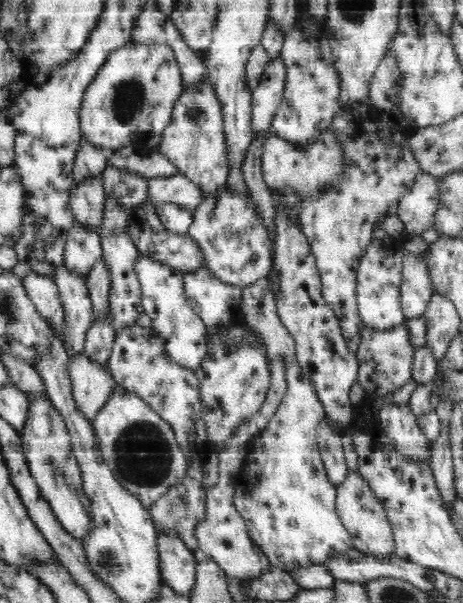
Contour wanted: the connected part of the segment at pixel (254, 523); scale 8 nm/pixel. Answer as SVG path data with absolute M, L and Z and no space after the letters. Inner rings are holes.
M286 356L284 363L286 391L264 432L248 444L244 466L240 474L234 476L233 503L245 522L251 542L255 543L264 560L272 567L288 572L299 567L324 565L332 556L350 550L353 540L337 515L337 485L330 482L319 453L317 428L325 417L324 407L317 399L311 380L303 375L295 356Z

